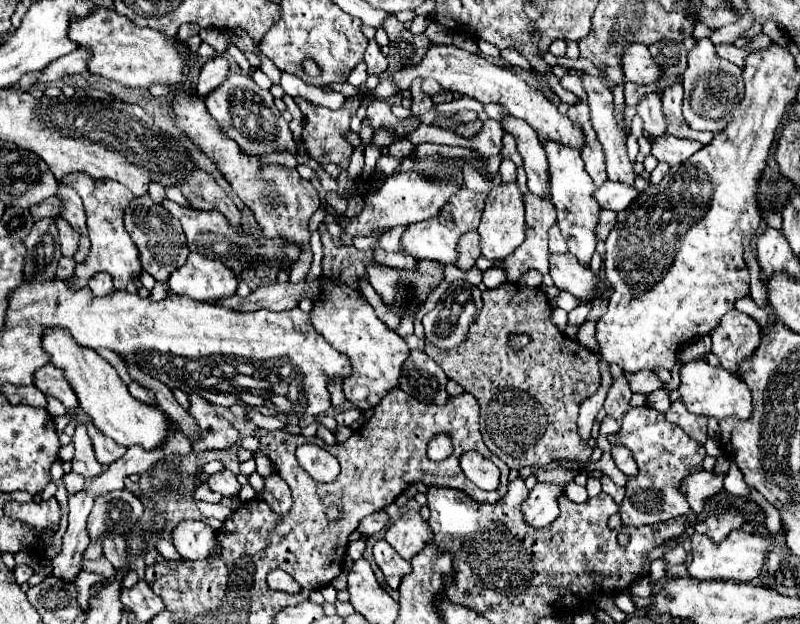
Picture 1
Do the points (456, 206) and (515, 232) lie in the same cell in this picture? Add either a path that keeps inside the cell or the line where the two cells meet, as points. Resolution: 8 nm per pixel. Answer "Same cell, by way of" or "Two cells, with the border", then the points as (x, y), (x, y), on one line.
Two cells, with the border (476, 231), (479, 228), (482, 219), (482, 212), (485, 206), (485, 199), (487, 198), (487, 194)

